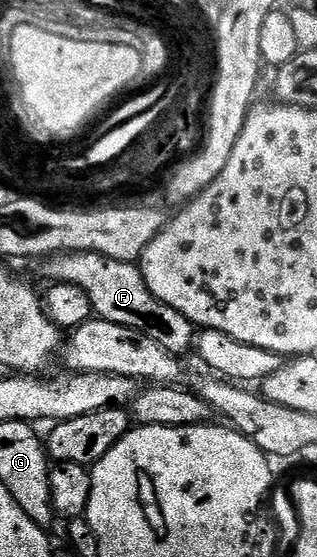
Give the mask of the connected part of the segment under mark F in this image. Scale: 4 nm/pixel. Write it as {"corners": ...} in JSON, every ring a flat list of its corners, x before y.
{"corners":[[55,254,45,266,55,283,63,282,84,288,91,311,101,321,144,332,148,340,156,340,156,344,160,344,160,348,169,354,186,356,189,350,191,353,196,342,196,328,188,316,180,316,176,308,168,308,168,304,152,296,152,288,148,288,141,269,135,263,112,260,99,254]]}

